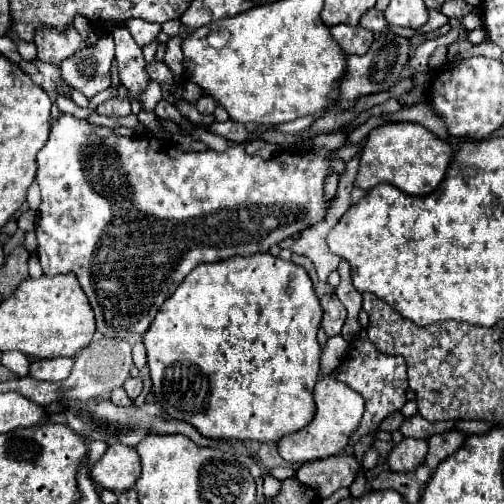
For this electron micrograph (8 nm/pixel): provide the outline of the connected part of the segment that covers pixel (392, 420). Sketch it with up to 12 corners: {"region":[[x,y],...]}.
{"region":[[397,411],[381,421],[381,431],[397,431],[403,415]]}

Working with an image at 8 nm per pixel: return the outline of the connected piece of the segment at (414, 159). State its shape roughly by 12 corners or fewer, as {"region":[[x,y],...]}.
{"region":[[427,127],[369,133],[357,189],[431,193],[453,149]]}

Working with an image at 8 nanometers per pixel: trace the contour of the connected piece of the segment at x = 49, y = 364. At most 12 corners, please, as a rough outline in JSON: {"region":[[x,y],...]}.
{"region":[[41,359],[29,365],[29,377],[37,381],[63,381],[73,359]]}

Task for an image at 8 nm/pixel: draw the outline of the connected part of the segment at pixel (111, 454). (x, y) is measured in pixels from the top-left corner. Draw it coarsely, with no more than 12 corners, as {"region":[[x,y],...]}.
{"region":[[115,443],[93,465],[91,479],[109,491],[133,487],[141,461]]}

